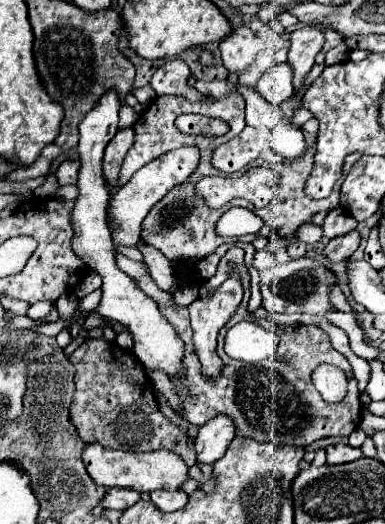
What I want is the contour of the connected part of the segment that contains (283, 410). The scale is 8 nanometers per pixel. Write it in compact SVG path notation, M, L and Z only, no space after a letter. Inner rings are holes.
M245 290L239 310L219 332L217 354L223 360L223 370L215 380L205 378L201 374L201 362L195 352L185 356L187 376L183 384L179 382L173 382L173 384L175 384L175 390L181 394L187 420L197 426L203 426L211 418L225 414L233 420L237 436L253 438L259 442L271 442L277 446L289 444L299 448L307 448L315 440L329 438L329 436L349 436L353 430L357 430L361 422L361 402L359 402L357 380L353 378L351 364L347 362L347 358L329 344L329 336L317 326L277 326L277 336L283 336L283 338L279 338L275 370L267 370L267 364L245 364L245 362L229 358L223 350L223 340L227 330L247 318L249 318L249 310L247 310L247 290ZM319 364L339 366L349 376L349 388L347 388L345 400L337 404L327 404L321 398L321 394L315 390L311 382L311 372Z

